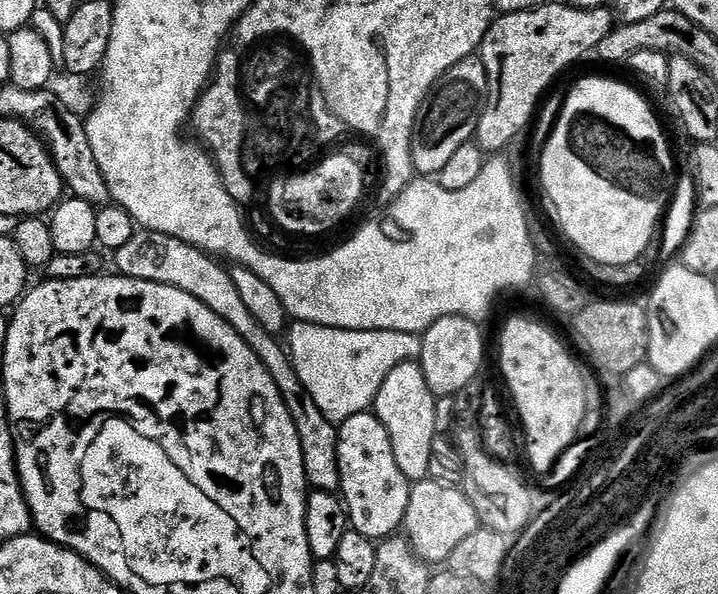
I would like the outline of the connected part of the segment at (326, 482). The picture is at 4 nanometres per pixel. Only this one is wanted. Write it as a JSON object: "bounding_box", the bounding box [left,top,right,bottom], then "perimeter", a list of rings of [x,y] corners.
{"bounding_box":[114,231,340,492],"perimeter":[[[137,231],[126,246],[115,249],[114,264],[119,275],[129,276],[132,280],[149,280],[162,286],[174,286],[205,304],[214,314],[218,314],[238,333],[248,345],[256,351],[258,358],[270,370],[270,378],[278,386],[284,396],[286,406],[294,418],[294,426],[302,442],[304,469],[309,485],[318,492],[340,492],[340,466],[338,462],[338,442],[340,433],[337,425],[327,420],[318,410],[318,402],[310,398],[310,390],[298,378],[296,368],[292,365],[289,349],[277,337],[272,336],[250,314],[246,302],[242,302],[242,294],[238,290],[233,273],[219,259],[213,258],[200,248],[182,242],[170,234]]]}

